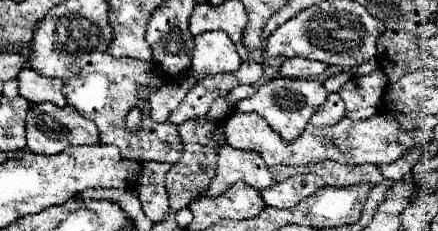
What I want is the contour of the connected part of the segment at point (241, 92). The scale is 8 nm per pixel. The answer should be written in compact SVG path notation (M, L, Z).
M236 86L234 90L230 90L230 92L228 92L228 98L230 98L232 106L236 106L236 102L238 102L238 100L248 98L248 96L252 96L254 92L256 92L256 88L254 88L254 86Z

